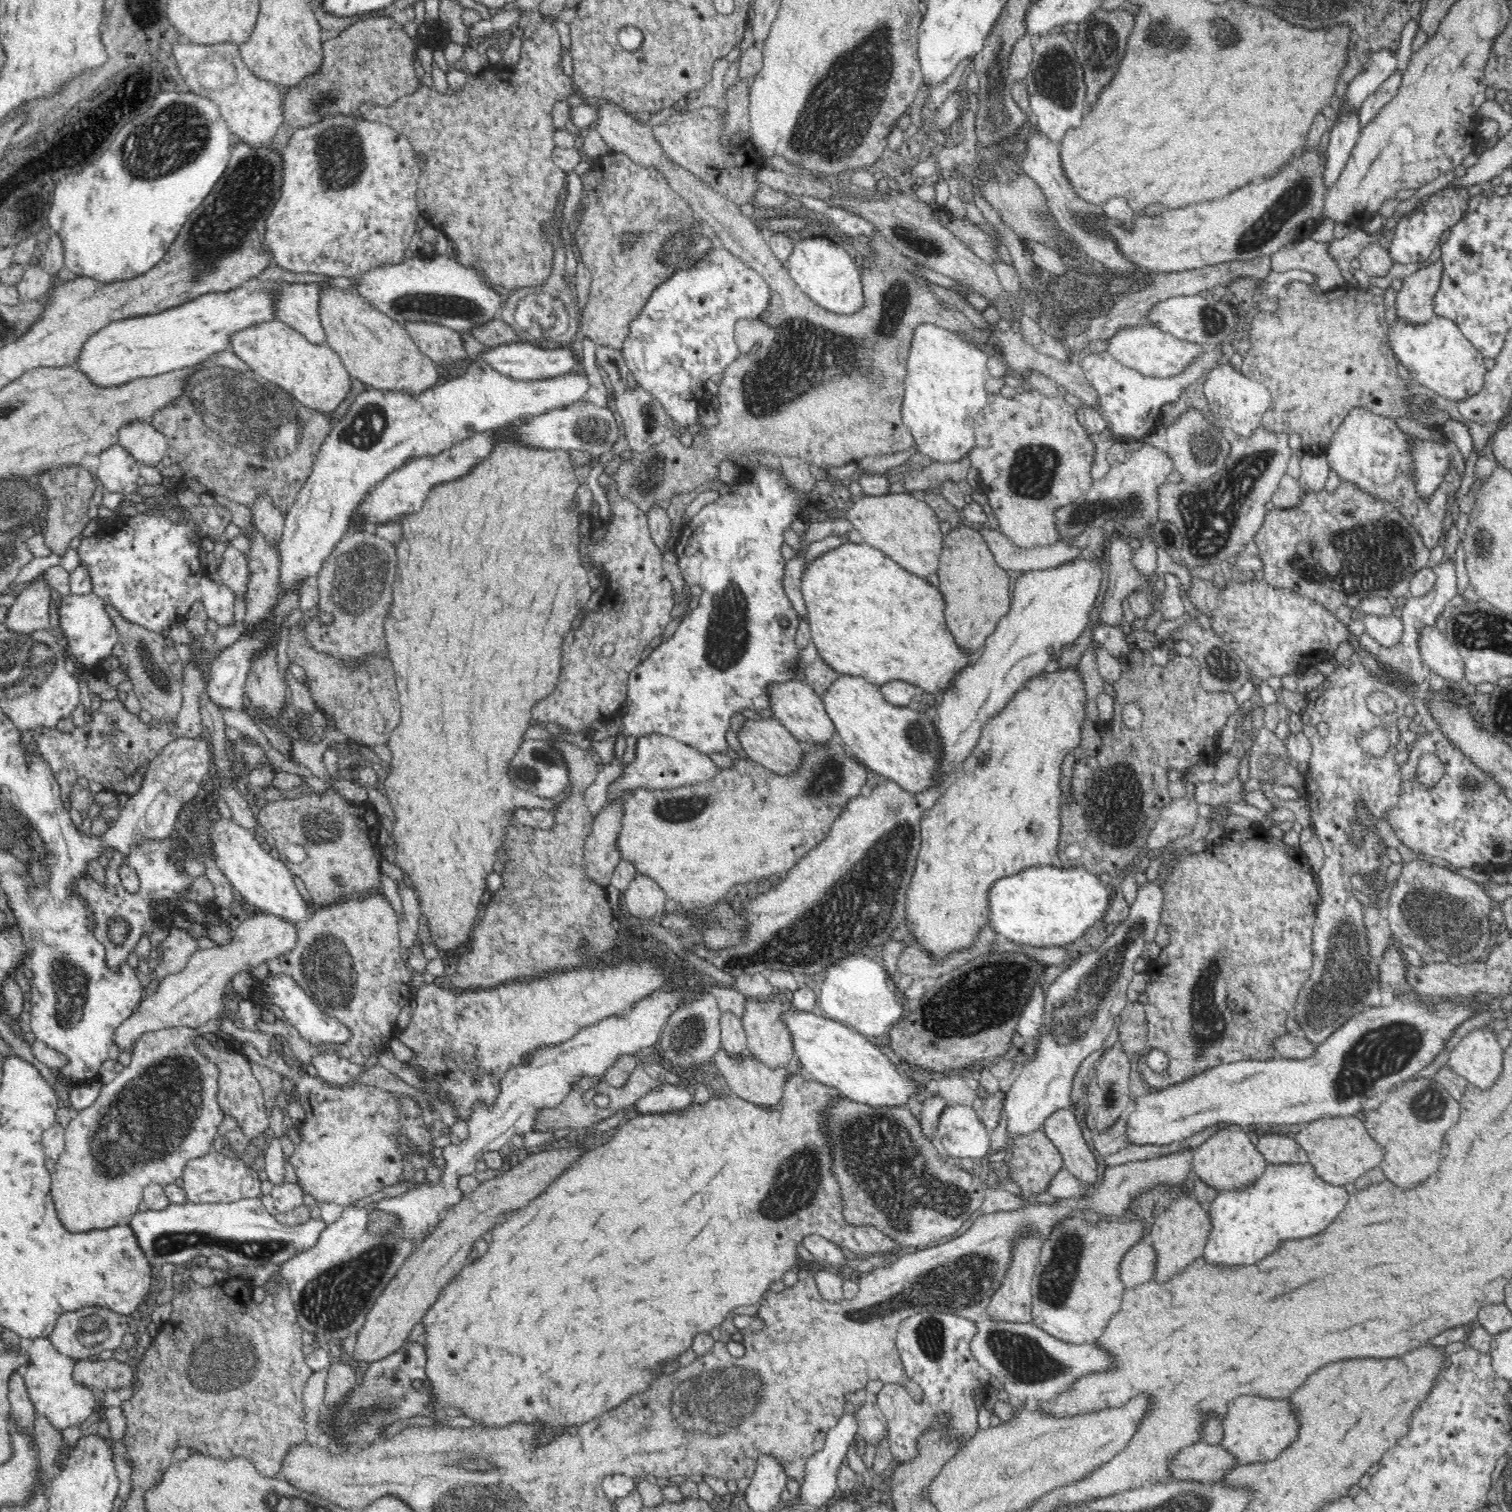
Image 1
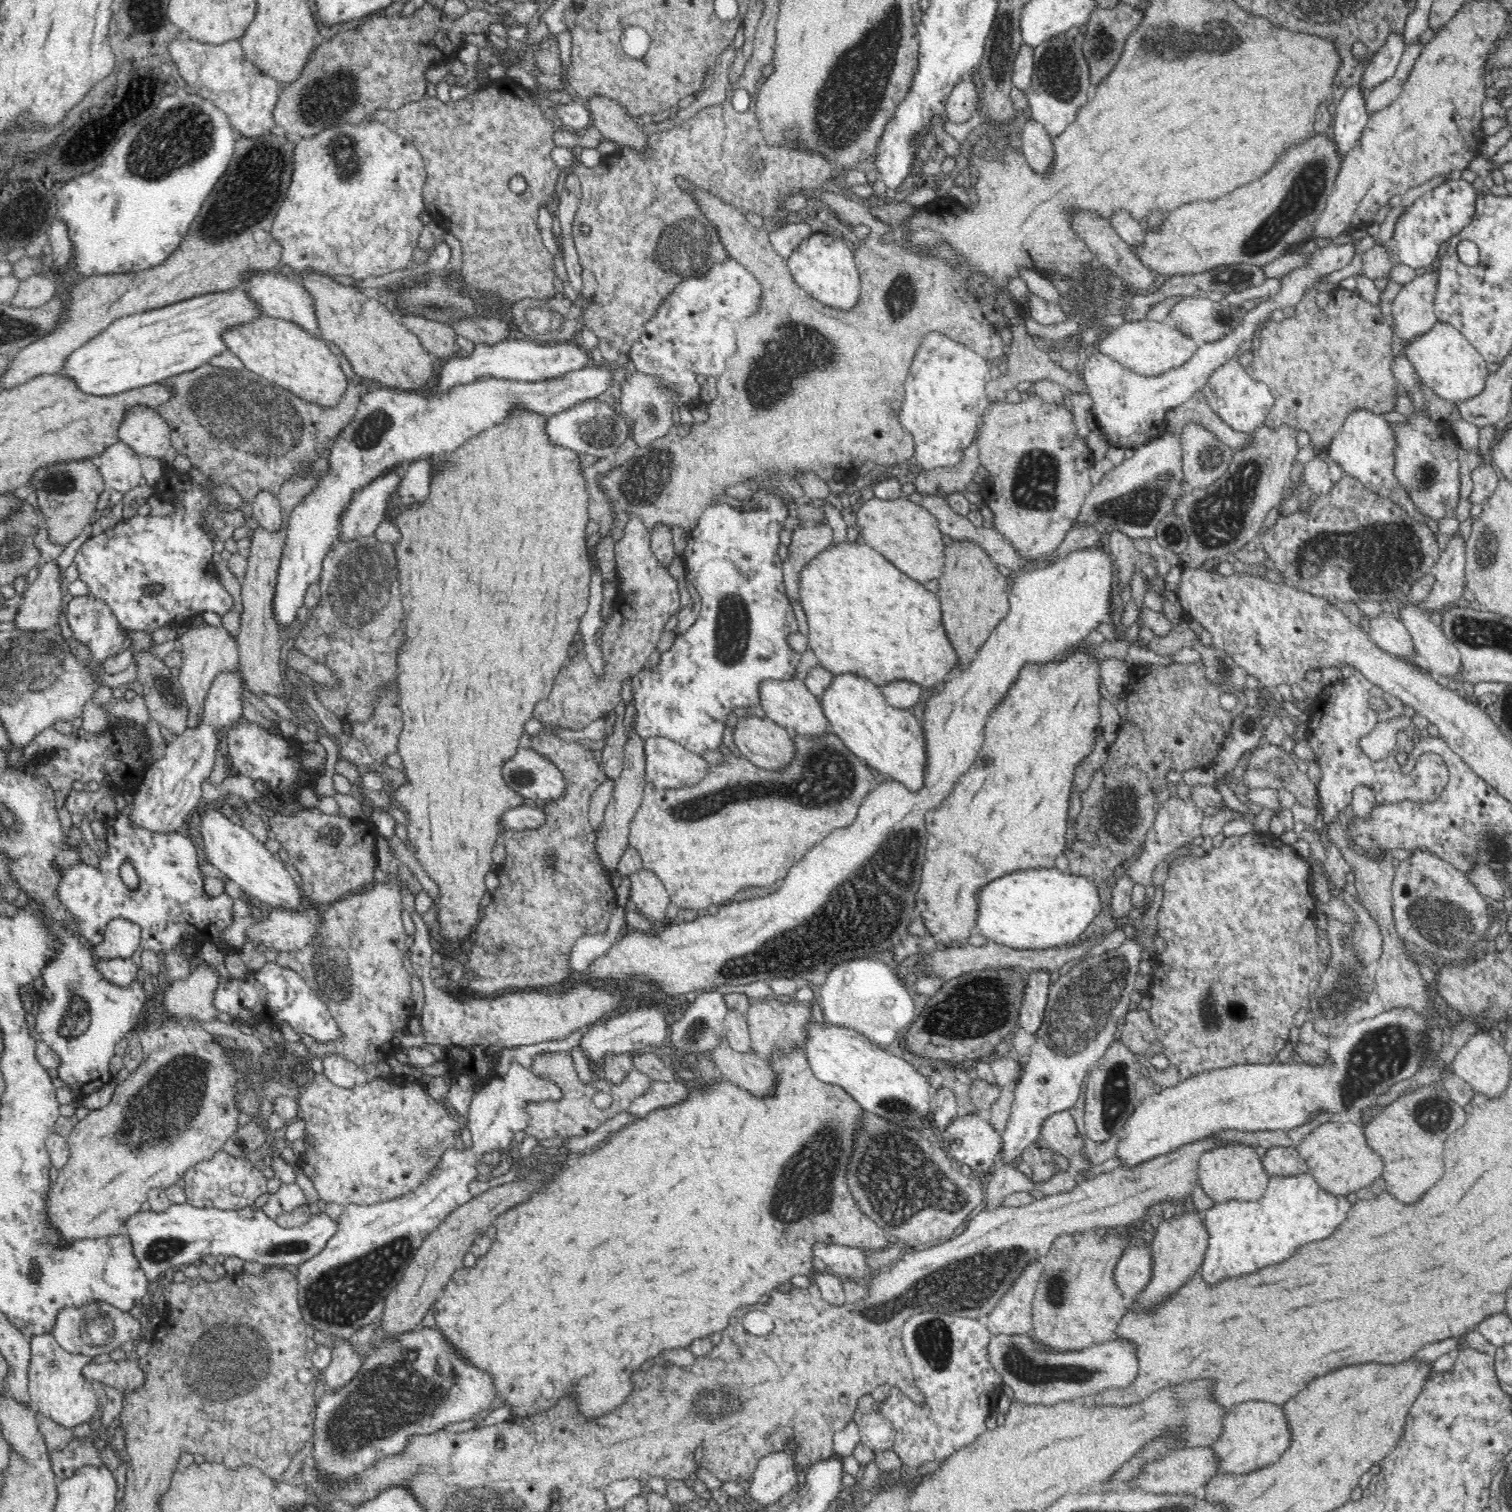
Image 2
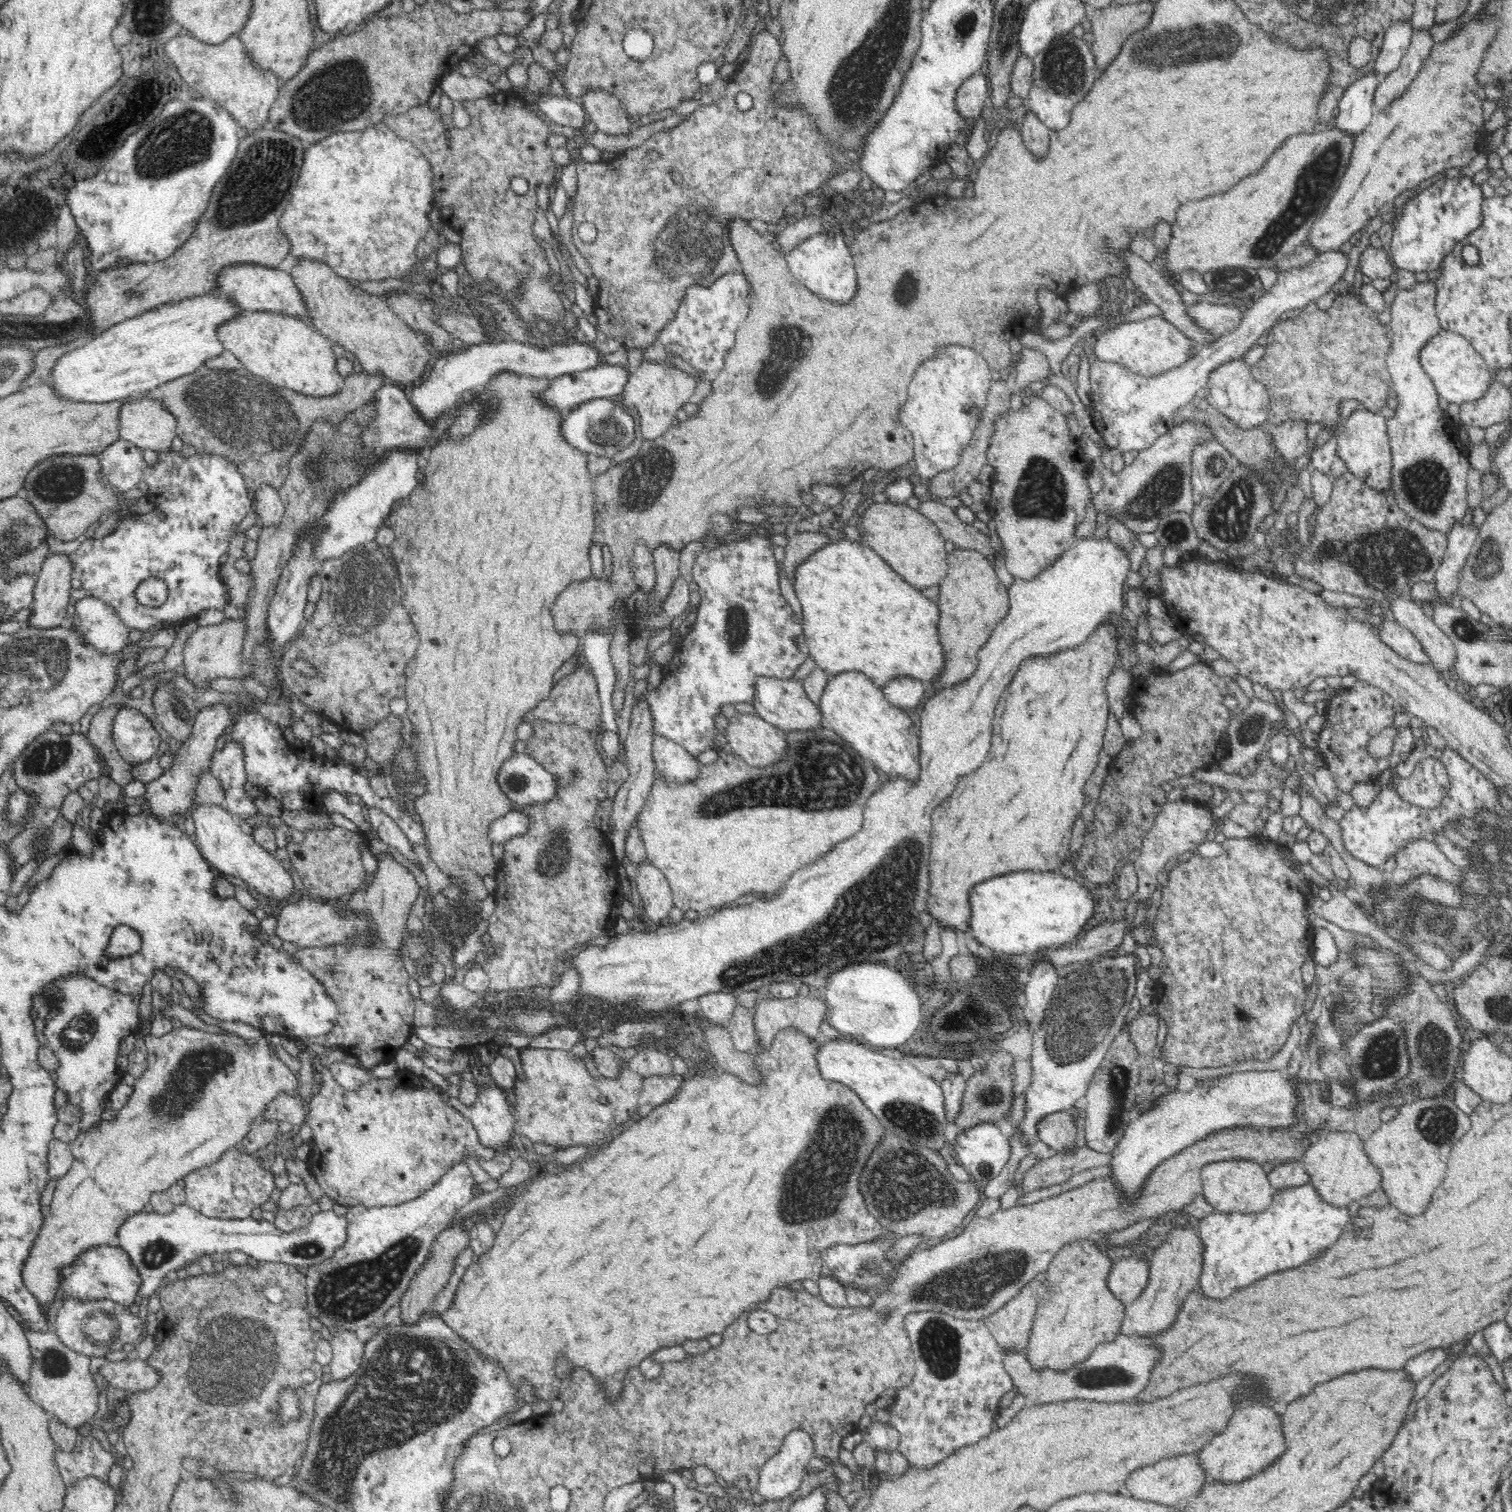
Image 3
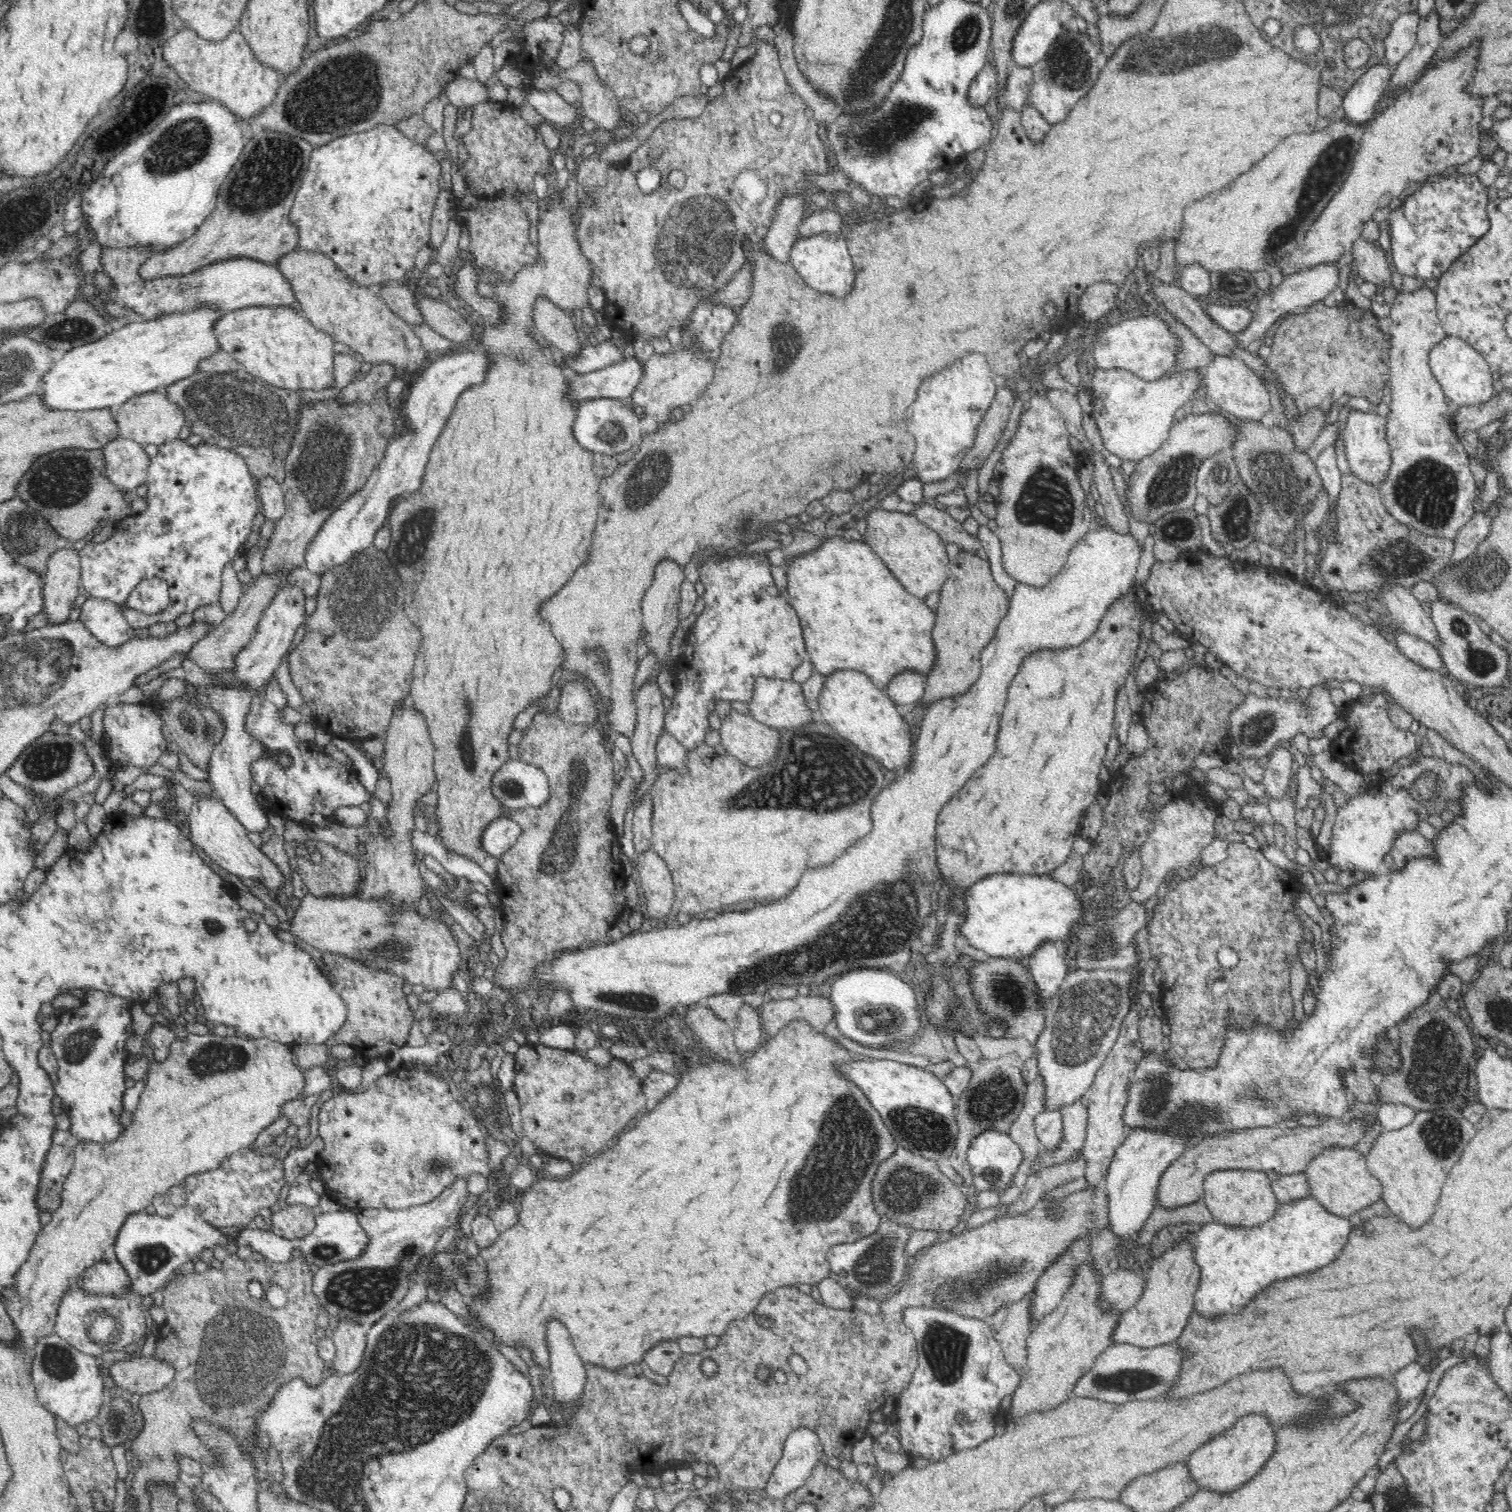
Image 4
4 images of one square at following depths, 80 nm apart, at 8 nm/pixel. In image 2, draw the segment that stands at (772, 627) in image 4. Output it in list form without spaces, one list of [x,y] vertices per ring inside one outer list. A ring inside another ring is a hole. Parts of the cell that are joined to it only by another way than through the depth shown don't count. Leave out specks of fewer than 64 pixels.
[[[768,485],[760,486],[754,494],[754,501],[744,503],[744,510],[738,511],[728,504],[720,504],[707,508],[700,516],[696,526],[688,533],[688,542],[685,551],[682,553],[685,573],[688,582],[696,588],[701,598],[701,609],[694,624],[686,632],[676,635],[674,645],[669,651],[661,654],[657,667],[651,671],[648,666],[631,676],[631,695],[635,702],[635,713],[633,715],[632,726],[638,731],[638,735],[648,738],[650,736],[660,736],[669,738],[678,744],[685,746],[688,750],[702,755],[707,750],[724,749],[722,743],[722,732],[724,732],[725,722],[728,714],[738,707],[760,706],[759,704],[759,684],[768,679],[787,681],[794,678],[796,666],[802,658],[801,654],[795,652],[788,643],[788,636],[792,632],[799,630],[791,599],[786,594],[783,583],[783,561],[778,557],[778,544],[780,544],[779,534],[783,529],[783,524],[789,517],[787,506],[788,498],[783,491],[778,491]]]

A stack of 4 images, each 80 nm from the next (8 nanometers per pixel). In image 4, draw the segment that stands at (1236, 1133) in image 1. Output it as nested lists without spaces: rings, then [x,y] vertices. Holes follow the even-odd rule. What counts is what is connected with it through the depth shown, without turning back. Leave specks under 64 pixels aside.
[[[1214,1170],[1204,1179],[1204,1194],[1208,1210],[1214,1222],[1225,1226],[1247,1226],[1254,1228],[1268,1222],[1276,1210],[1276,1195],[1270,1179],[1259,1170]]]

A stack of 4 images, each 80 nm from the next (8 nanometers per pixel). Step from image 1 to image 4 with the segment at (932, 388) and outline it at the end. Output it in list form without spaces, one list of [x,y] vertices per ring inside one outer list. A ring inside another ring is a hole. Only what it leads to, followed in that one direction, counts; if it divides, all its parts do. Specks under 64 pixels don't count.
[[[968,354],[960,362],[954,362],[952,366],[936,374],[934,378],[924,380],[924,384],[918,390],[918,400],[906,410],[907,431],[915,439],[916,444],[912,466],[917,478],[923,483],[946,480],[960,468],[964,454],[975,446],[980,421],[990,409],[997,392],[998,387],[992,380],[990,366],[986,364],[986,358],[982,354]]]

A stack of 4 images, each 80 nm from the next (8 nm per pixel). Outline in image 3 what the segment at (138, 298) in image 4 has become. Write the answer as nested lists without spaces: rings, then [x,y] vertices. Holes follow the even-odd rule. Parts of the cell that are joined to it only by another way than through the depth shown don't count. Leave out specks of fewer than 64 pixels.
[[[236,263],[232,266],[224,267],[215,278],[215,290],[212,293],[217,293],[219,296],[229,298],[235,305],[244,311],[268,311],[272,313],[284,313],[296,316],[302,321],[310,324],[309,316],[307,315],[307,308],[303,301],[302,295],[299,293],[298,287],[295,285],[290,273],[286,273],[277,268],[270,268],[258,264]]]

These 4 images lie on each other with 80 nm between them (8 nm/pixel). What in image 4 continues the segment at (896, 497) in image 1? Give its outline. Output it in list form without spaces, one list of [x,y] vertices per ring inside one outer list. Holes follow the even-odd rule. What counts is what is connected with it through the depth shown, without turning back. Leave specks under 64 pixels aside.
[[[875,508],[865,519],[868,522],[864,542],[872,547],[910,594],[925,599],[932,592],[940,593],[943,582],[946,582],[949,575],[949,559],[945,543],[938,534],[920,523],[914,514]]]

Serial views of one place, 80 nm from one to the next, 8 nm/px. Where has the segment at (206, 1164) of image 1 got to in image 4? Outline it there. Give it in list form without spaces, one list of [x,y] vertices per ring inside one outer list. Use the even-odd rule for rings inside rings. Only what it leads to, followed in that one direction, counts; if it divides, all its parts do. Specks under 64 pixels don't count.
[[[252,1149],[238,1150],[222,1160],[218,1168],[185,1178],[187,1203],[213,1226],[242,1227],[259,1214],[260,1208],[275,1209],[281,1199],[284,1181],[284,1165],[273,1152],[259,1153]]]

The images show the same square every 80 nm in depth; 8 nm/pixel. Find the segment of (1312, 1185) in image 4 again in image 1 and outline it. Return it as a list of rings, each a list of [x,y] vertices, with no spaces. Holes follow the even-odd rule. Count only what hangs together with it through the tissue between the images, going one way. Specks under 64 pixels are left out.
[[[1362,1114],[1326,1116],[1304,1123],[1294,1139],[1306,1151],[1309,1163],[1314,1167],[1315,1173],[1332,1186],[1352,1184],[1358,1178],[1362,1178],[1368,1170],[1376,1168],[1382,1162],[1382,1150],[1368,1135],[1362,1121]]]

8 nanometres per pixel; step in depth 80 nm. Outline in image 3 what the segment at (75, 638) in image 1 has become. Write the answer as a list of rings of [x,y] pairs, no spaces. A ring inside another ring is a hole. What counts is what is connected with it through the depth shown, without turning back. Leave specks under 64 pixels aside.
[[[89,595],[76,600],[73,627],[103,654],[116,654],[130,642],[130,631],[116,611],[103,600]]]

